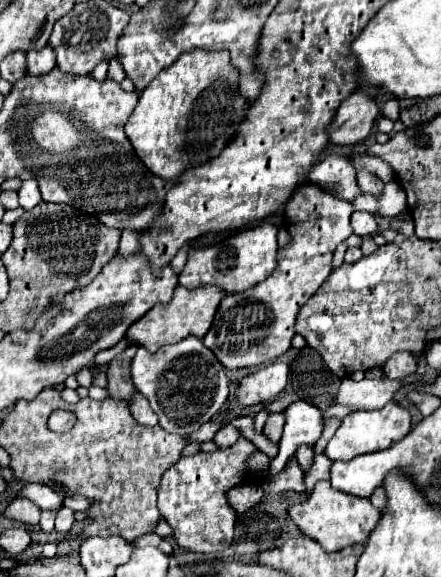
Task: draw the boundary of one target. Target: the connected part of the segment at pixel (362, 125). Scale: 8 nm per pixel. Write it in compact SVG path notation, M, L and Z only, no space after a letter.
M354 93L336 111L336 117L328 131L330 141L336 145L352 145L364 141L374 127L378 113L380 109L372 97Z

